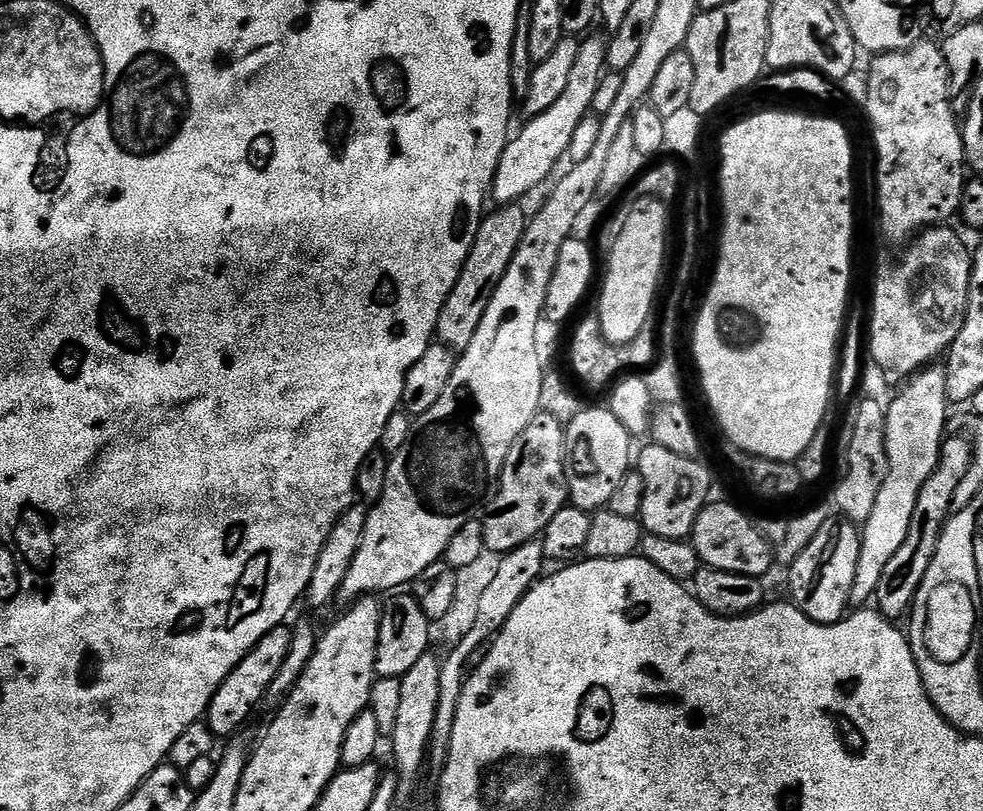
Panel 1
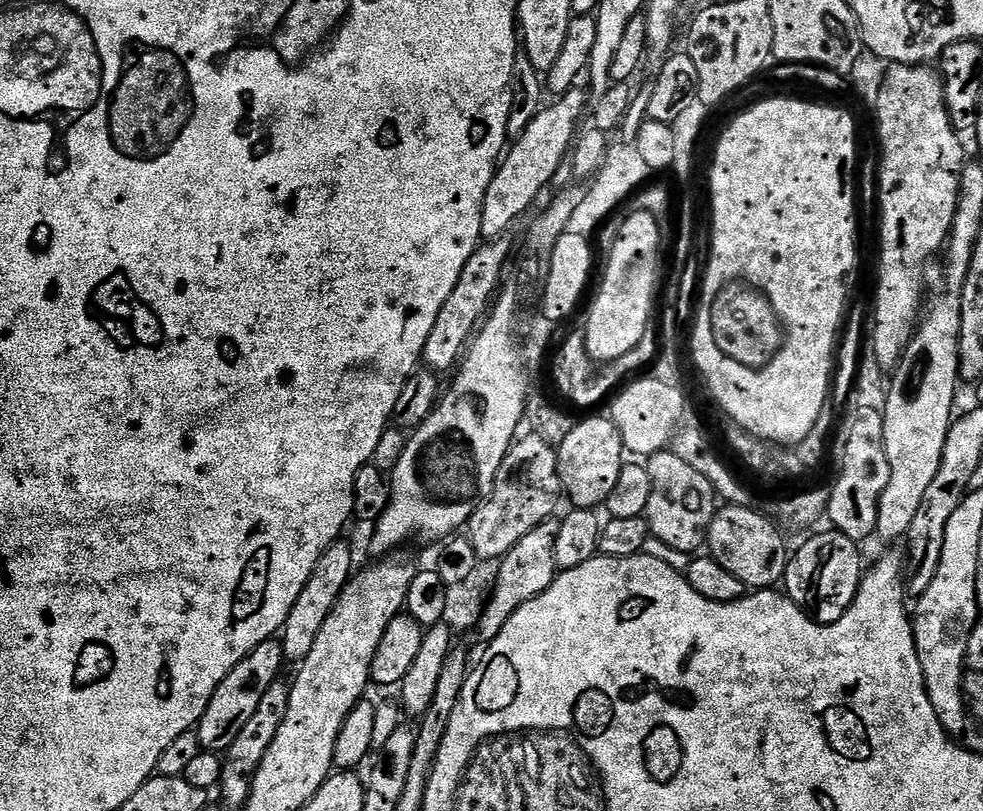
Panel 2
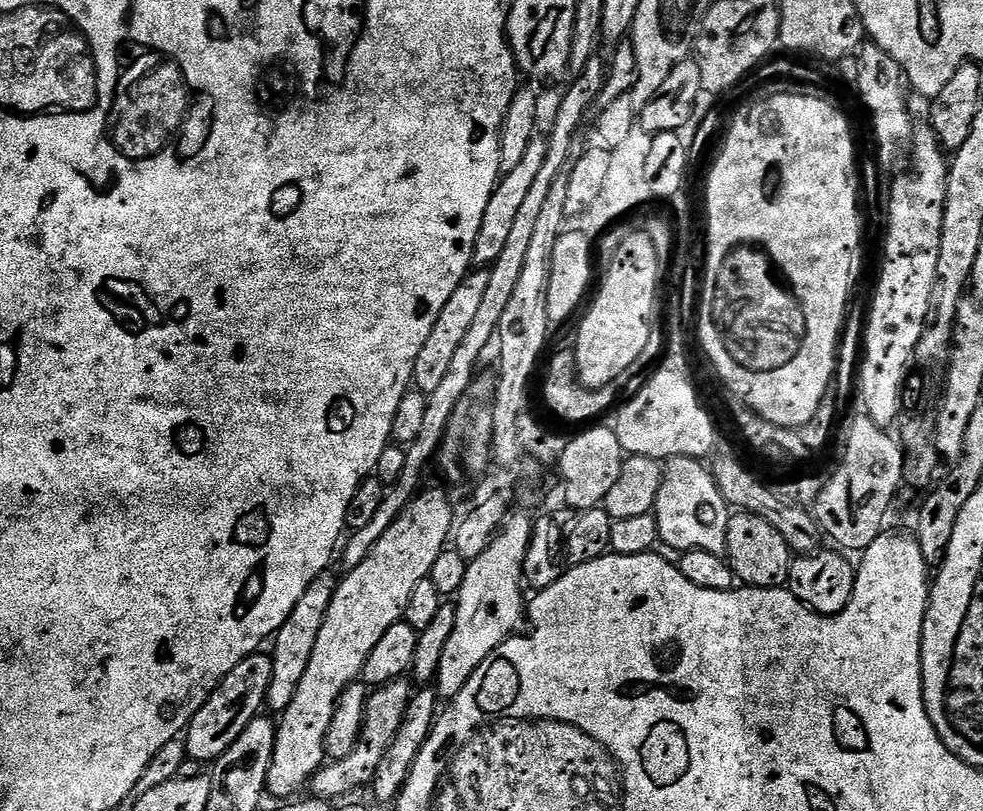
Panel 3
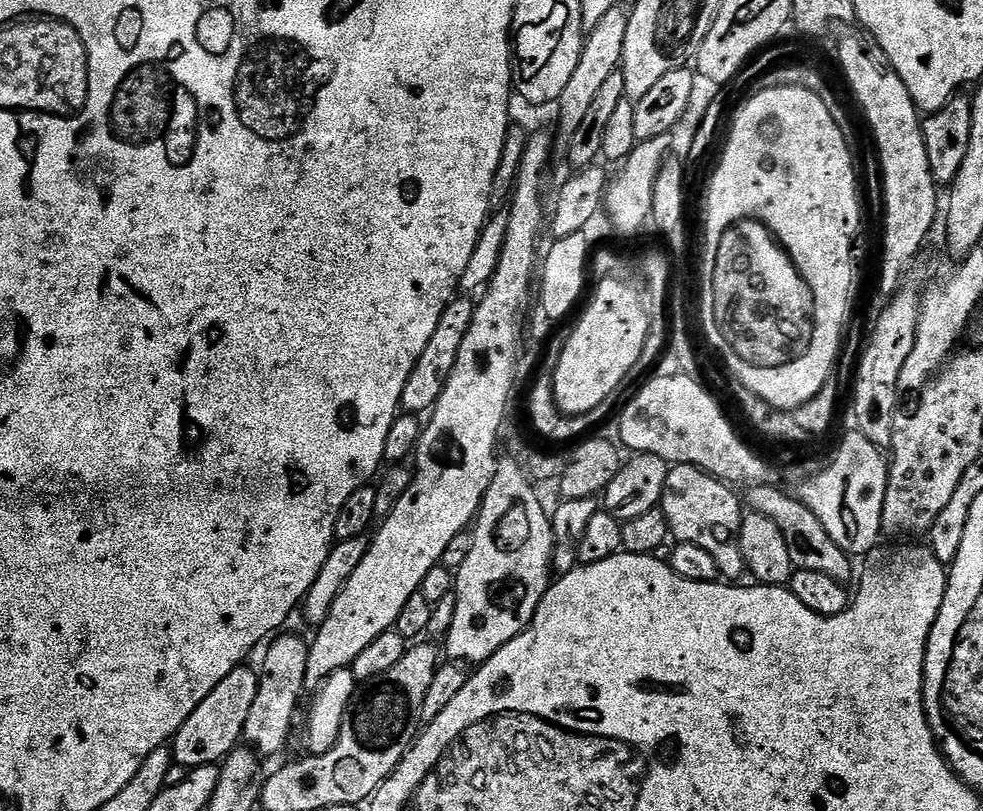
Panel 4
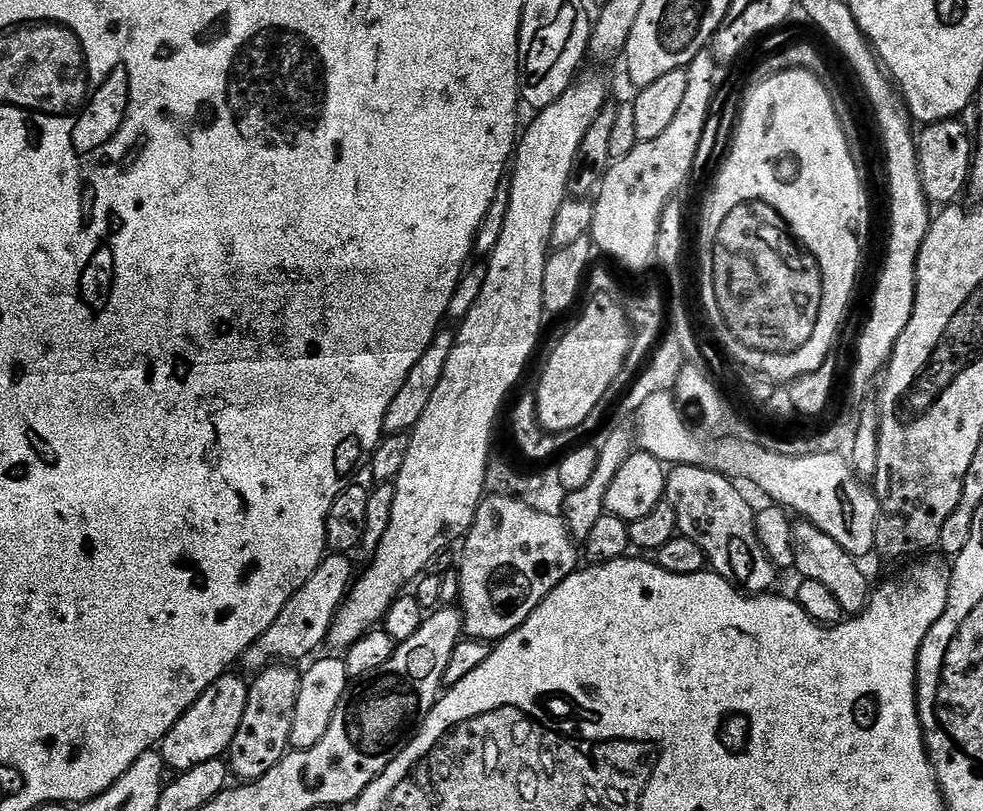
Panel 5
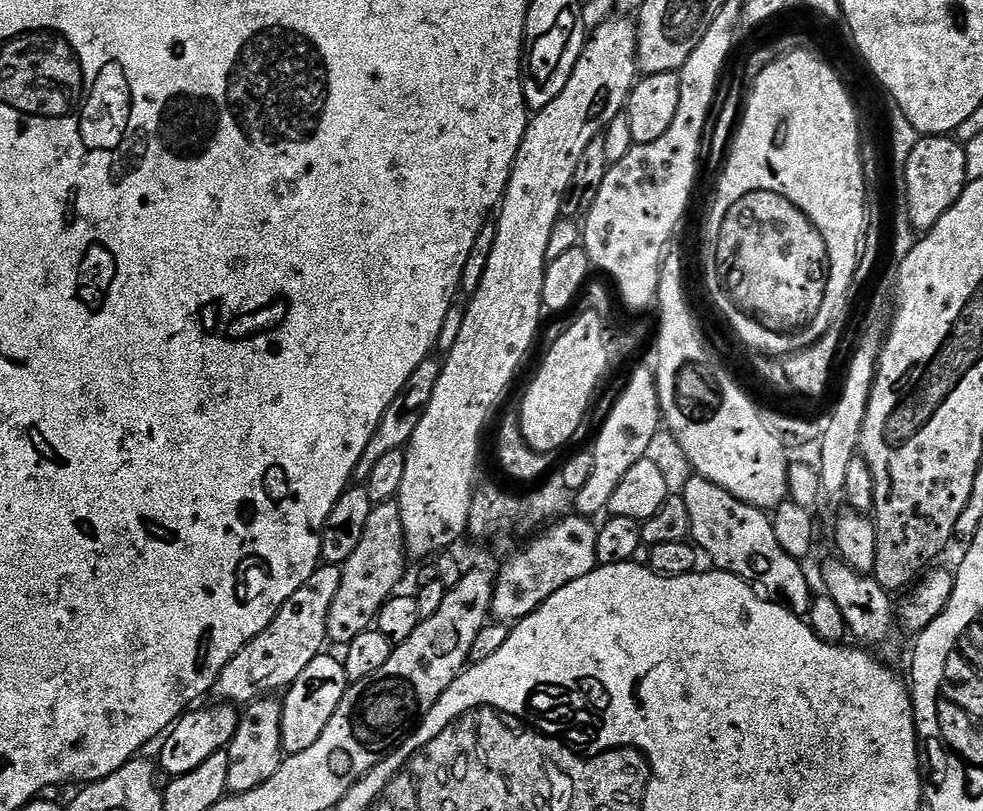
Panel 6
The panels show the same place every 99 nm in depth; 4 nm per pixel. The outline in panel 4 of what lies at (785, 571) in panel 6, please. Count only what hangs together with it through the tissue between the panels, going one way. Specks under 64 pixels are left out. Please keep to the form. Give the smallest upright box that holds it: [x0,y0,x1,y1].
[658,464,746,582]

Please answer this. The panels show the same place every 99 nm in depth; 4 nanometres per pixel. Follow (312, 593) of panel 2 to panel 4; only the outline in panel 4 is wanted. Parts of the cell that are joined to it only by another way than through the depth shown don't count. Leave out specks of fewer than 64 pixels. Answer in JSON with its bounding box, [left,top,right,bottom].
[242,635,309,758]

